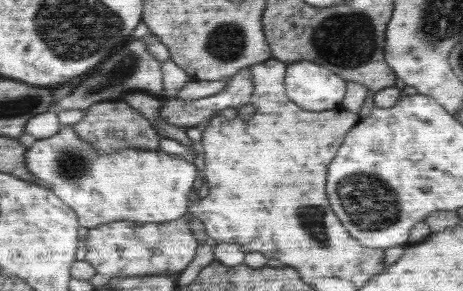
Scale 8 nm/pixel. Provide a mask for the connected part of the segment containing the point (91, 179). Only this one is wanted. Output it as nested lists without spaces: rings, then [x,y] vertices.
[[[71,125],[61,126],[59,133],[36,140],[33,147],[28,149],[28,153],[25,155],[29,172],[35,175],[39,184],[56,192],[69,207],[76,211],[81,227],[91,229],[117,221],[158,224],[179,219],[187,213],[191,204],[189,192],[191,192],[197,176],[196,166],[193,162],[159,149],[120,150],[116,153],[99,156],[82,140],[79,135],[75,135]]]

